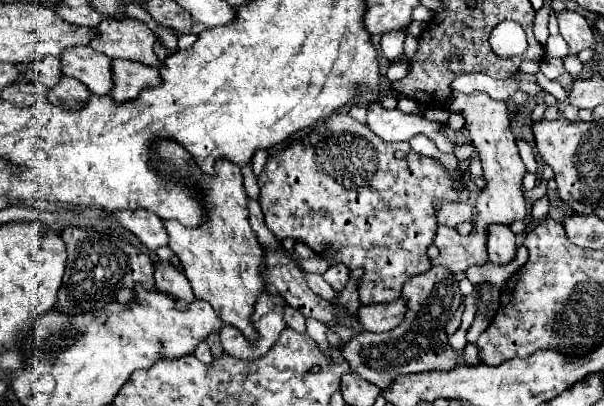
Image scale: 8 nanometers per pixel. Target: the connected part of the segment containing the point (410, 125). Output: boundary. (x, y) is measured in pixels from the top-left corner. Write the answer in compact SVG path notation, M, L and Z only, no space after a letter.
M372 105L368 111L368 127L384 141L408 141L422 133L430 137L442 153L452 153L454 145L440 131L440 123L430 123L420 115L404 115L398 109L386 111L380 105Z

